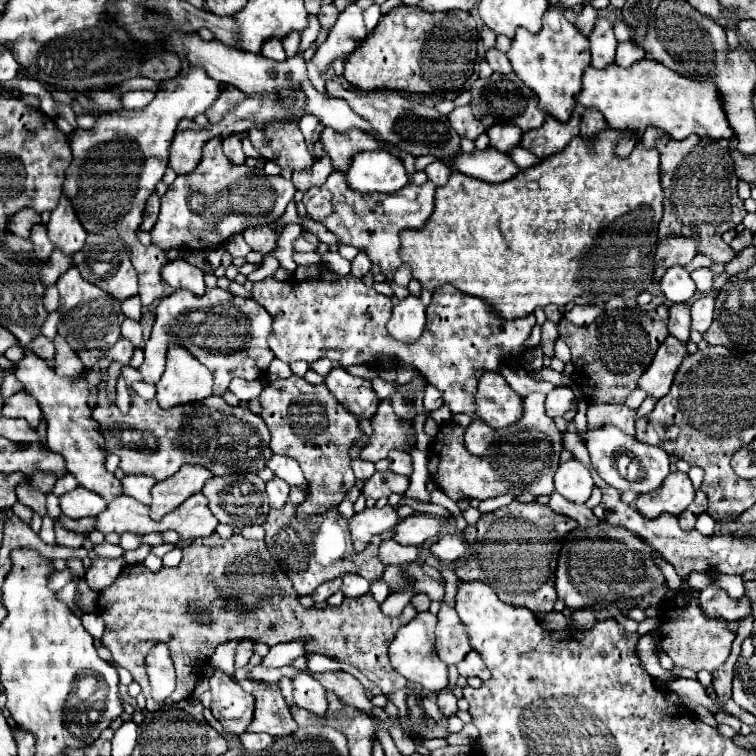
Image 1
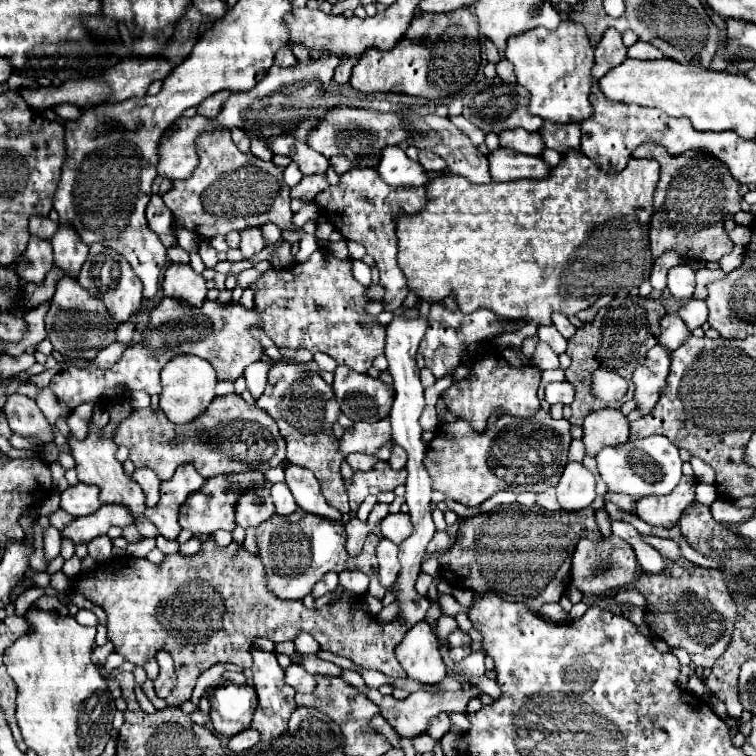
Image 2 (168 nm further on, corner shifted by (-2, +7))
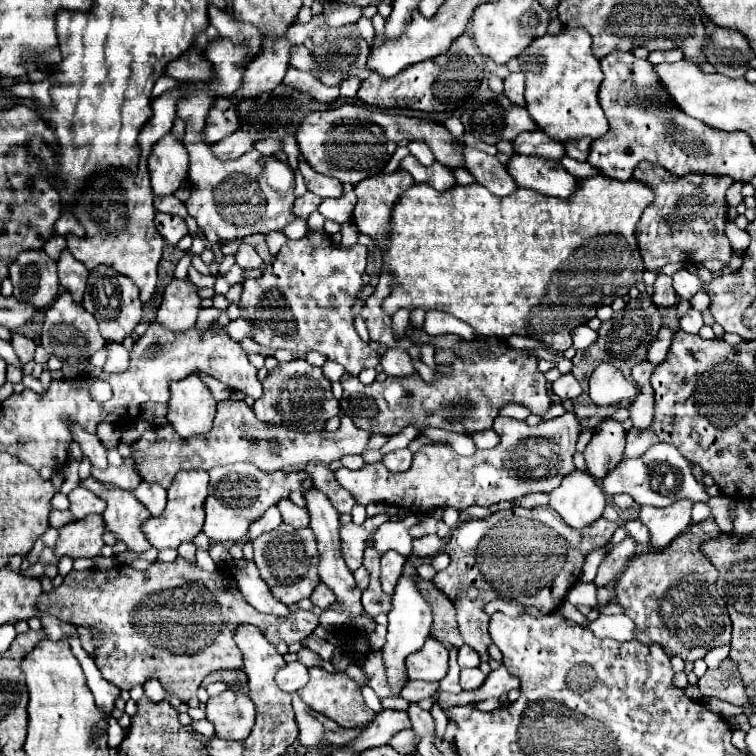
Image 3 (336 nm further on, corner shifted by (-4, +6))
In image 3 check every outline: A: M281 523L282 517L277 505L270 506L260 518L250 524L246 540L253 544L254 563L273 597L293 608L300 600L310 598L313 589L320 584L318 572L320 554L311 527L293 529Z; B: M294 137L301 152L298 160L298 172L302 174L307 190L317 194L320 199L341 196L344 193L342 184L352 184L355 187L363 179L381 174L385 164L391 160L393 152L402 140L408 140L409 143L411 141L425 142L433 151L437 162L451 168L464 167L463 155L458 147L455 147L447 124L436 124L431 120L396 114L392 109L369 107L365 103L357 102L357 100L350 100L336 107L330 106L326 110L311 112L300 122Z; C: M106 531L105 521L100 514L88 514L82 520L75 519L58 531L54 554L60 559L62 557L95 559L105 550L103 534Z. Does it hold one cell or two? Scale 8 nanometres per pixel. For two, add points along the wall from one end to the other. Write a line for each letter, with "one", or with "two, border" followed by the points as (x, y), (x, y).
A: two, border (281, 524), (255, 537), (252, 541)
B: two, border (301, 154), (313, 169), (336, 177), (342, 183)
C: one

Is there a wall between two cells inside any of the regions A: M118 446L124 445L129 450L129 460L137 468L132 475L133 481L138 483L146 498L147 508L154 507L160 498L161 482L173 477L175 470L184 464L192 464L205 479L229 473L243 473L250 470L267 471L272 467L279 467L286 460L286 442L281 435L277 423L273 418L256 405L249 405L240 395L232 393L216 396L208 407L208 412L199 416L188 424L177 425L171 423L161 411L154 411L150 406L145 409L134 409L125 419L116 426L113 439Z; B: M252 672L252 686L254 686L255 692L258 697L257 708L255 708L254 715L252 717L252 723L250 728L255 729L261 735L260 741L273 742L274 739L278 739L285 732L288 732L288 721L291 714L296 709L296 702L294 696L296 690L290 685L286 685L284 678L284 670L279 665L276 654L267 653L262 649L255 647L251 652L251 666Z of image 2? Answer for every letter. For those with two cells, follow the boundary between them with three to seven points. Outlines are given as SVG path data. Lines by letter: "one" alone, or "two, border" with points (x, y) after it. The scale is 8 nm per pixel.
A: two, border (137, 469), (142, 467), (151, 469), (161, 481)
B: one

